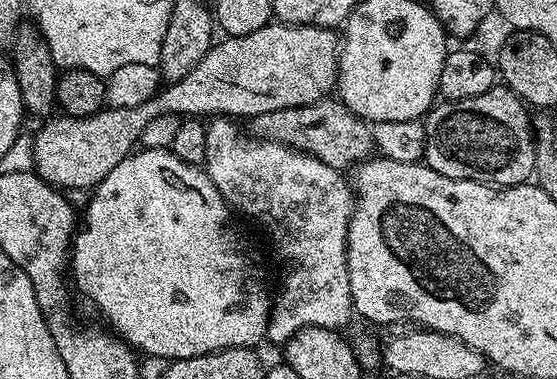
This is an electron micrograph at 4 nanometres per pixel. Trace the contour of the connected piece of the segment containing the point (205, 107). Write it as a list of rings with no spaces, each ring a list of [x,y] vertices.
[[[271,21],[266,26],[256,29],[256,33],[232,35],[223,40],[223,43],[215,42],[210,46],[208,53],[204,53],[204,58],[196,64],[196,69],[192,69],[192,73],[188,73],[188,77],[175,83],[166,83],[158,94],[142,102],[140,106],[109,106],[84,118],[58,115],[55,116],[56,119],[52,117],[45,120],[36,137],[33,136],[31,144],[35,174],[56,189],[89,190],[96,187],[120,161],[133,152],[135,145],[141,140],[143,127],[155,117],[253,117],[285,107],[312,105],[335,90],[340,50],[340,35],[337,30]]]

